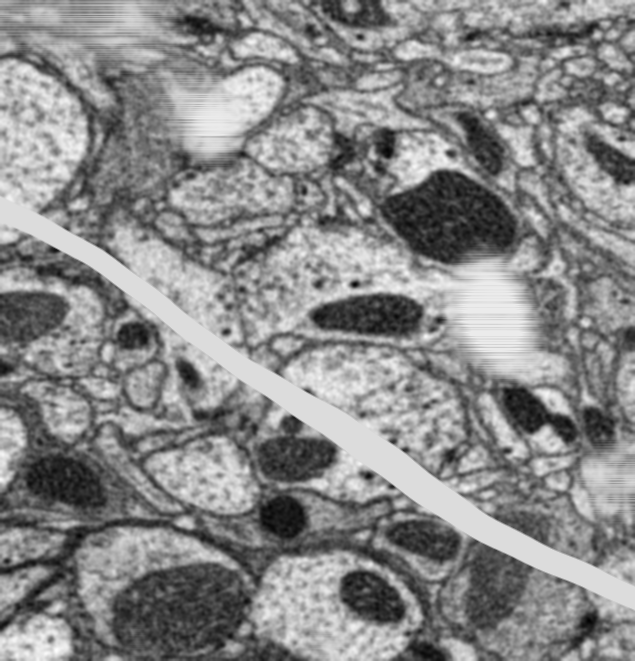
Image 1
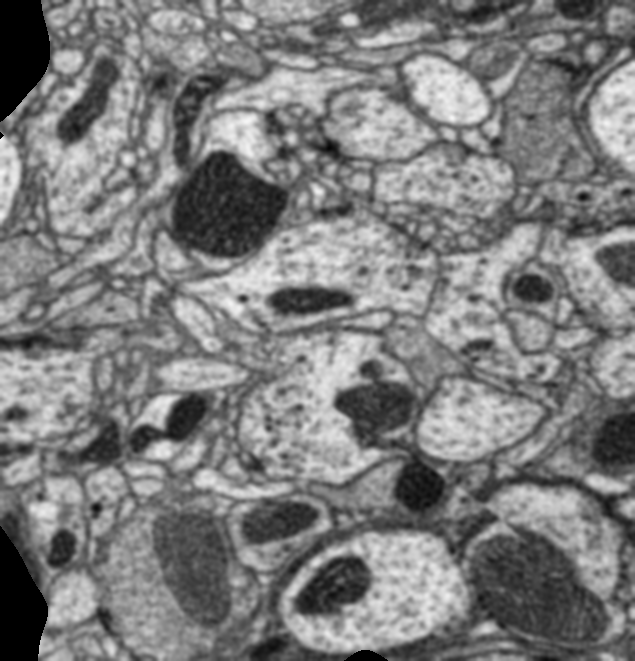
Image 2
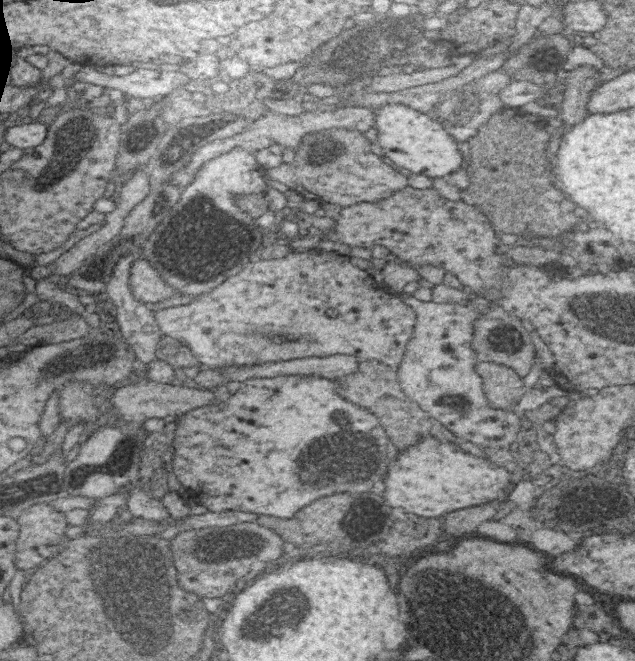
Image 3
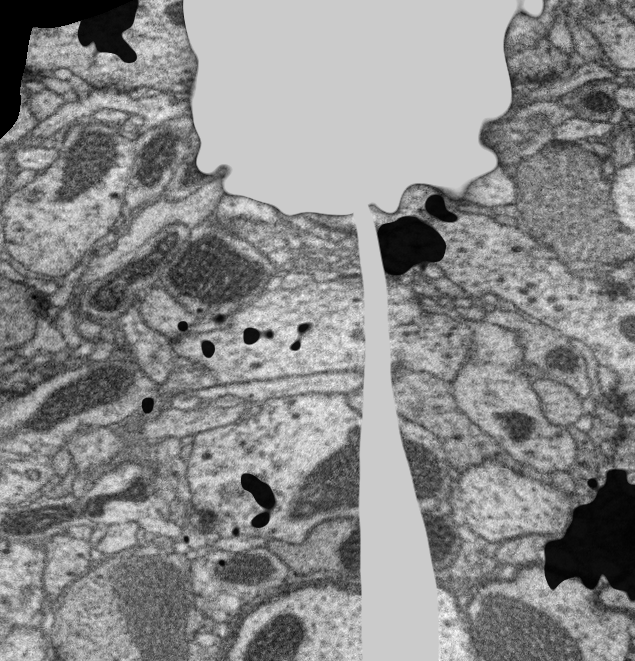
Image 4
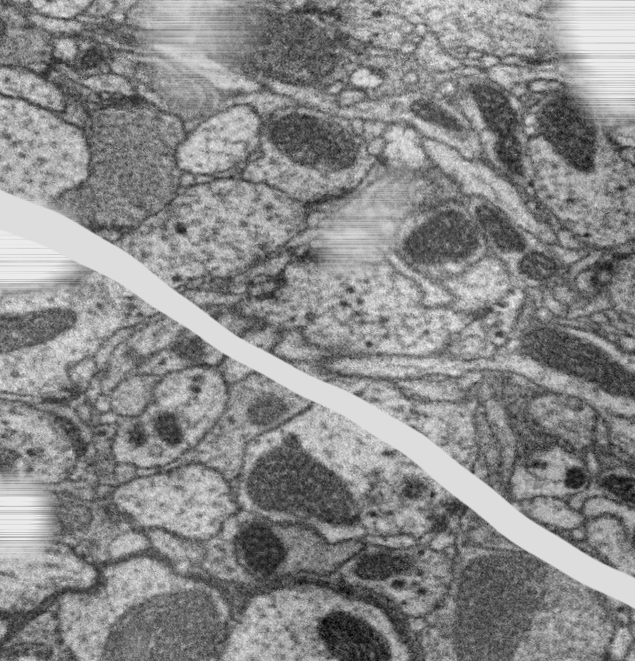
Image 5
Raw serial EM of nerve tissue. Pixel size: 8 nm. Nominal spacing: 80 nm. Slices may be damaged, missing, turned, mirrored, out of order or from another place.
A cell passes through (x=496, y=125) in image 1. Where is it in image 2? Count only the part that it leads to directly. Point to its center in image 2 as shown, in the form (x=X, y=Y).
(x=155, y=134)

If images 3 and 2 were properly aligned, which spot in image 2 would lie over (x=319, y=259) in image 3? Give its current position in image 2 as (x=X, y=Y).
(x=346, y=221)

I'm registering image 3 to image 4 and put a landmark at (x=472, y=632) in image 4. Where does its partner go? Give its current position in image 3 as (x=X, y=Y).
(x=402, y=613)

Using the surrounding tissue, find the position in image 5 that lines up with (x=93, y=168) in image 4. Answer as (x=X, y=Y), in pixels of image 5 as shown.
(x=563, y=139)

